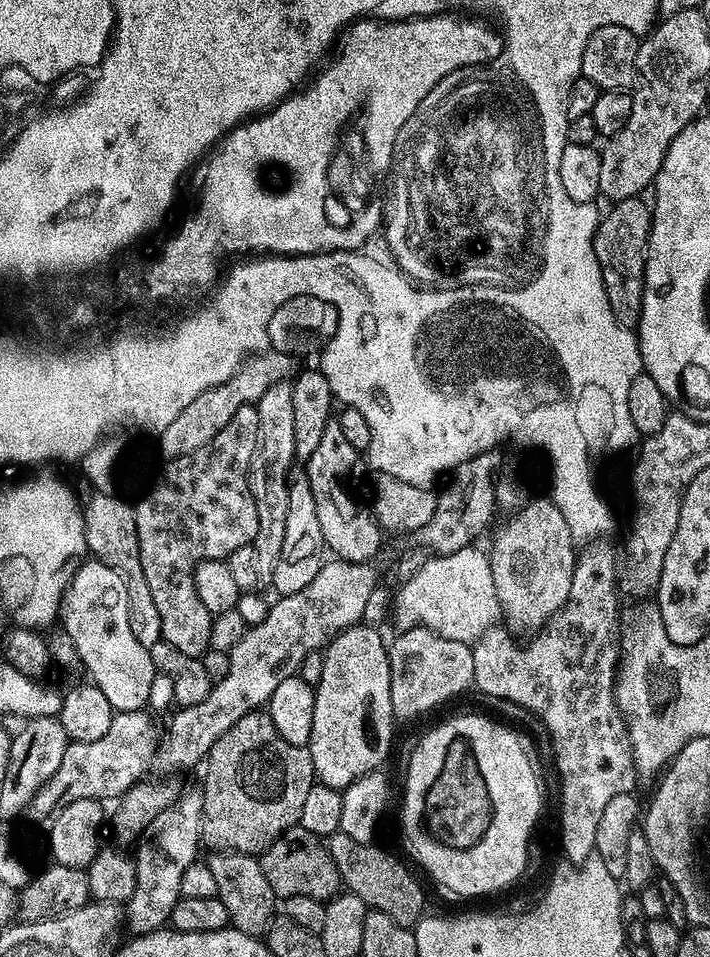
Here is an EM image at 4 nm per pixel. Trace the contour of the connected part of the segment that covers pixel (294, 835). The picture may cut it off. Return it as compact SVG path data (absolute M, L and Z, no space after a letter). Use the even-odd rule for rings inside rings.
M299 826L286 829L280 839L273 842L259 857L259 862L262 874L266 874L266 882L270 882L270 890L274 890L277 898L309 896L327 902L341 891L340 870L328 850L327 843Z

